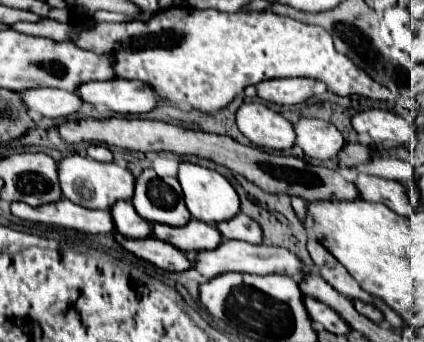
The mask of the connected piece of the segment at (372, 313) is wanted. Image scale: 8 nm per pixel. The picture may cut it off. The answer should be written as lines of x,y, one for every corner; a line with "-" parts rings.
353,299
353,305
355,305
355,309
357,309
361,315
365,315
367,319
371,319
371,321
375,321
375,323
381,323
381,321
383,321
383,313
381,313
377,307
373,307
371,303

